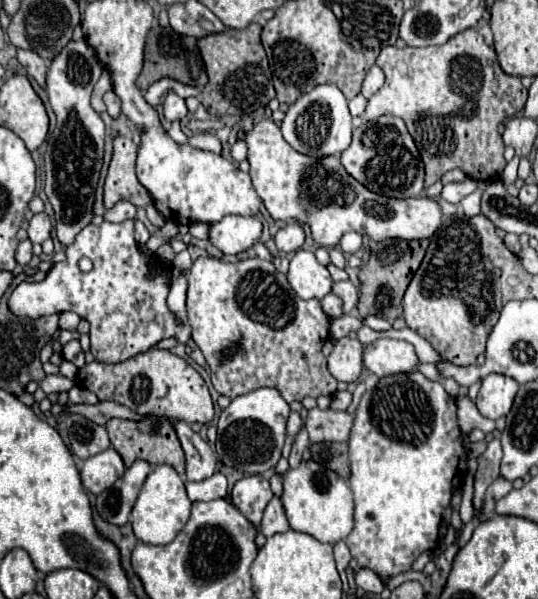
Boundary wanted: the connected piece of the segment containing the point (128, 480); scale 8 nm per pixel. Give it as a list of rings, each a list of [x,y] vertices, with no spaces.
[[[136,460],[112,488],[96,496],[96,512],[100,518],[114,526],[124,526],[130,518],[130,510],[136,502],[136,496],[150,472],[150,464]]]

